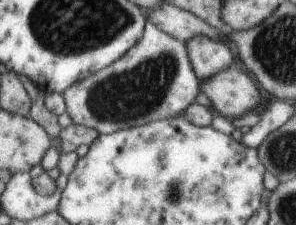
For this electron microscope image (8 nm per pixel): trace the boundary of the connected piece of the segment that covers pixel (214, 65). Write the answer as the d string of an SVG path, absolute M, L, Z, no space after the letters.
M197 36L186 43L192 68L200 82L210 80L220 71L229 69L234 63L228 45L220 40Z

